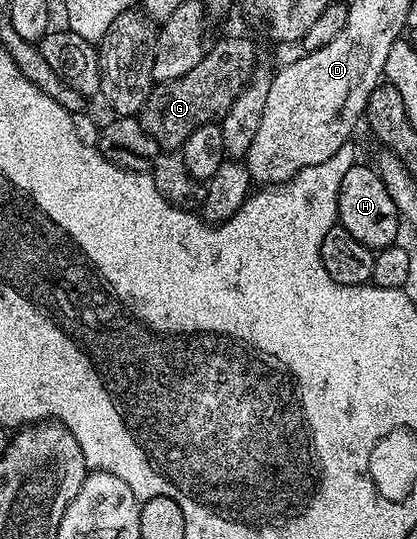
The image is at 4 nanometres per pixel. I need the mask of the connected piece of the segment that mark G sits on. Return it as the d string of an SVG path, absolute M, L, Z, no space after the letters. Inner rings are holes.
M227 36L204 51L201 62L189 70L181 78L170 84L156 84L151 89L145 106L141 109L138 119L145 130L159 143L160 149L182 149L185 138L193 134L199 126L222 121L229 106L241 94L243 87L255 73L255 44L247 36Z

